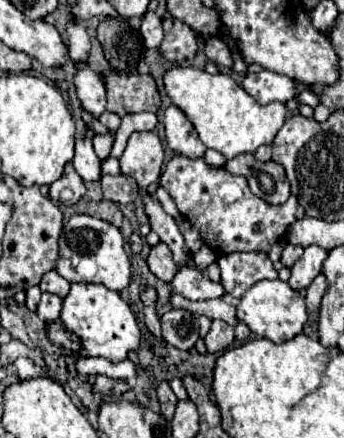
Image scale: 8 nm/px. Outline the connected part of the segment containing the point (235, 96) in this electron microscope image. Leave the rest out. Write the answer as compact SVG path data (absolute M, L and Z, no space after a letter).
M173 65L163 75L163 87L173 105L177 105L193 123L203 145L223 153L227 159L241 153L255 153L261 145L271 145L273 137L285 123L287 109L283 103L275 101L261 107L241 85L223 73L211 75L197 67Z

